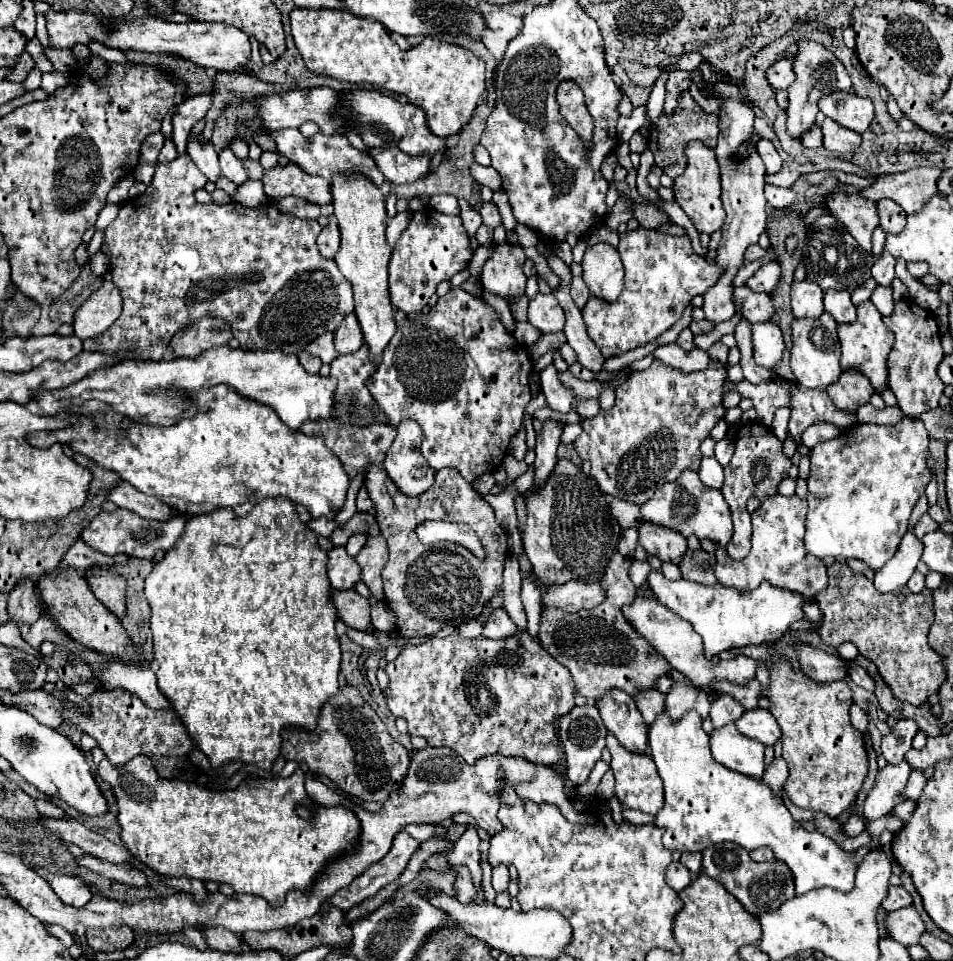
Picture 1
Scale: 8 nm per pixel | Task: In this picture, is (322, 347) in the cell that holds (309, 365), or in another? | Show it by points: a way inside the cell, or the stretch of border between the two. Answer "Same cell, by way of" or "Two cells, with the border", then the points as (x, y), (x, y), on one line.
Two cells, with the border (304, 350), (307, 354), (313, 355), (314, 357), (318, 357), (318, 359), (320, 359), (320, 361), (322, 361), (323, 364)

